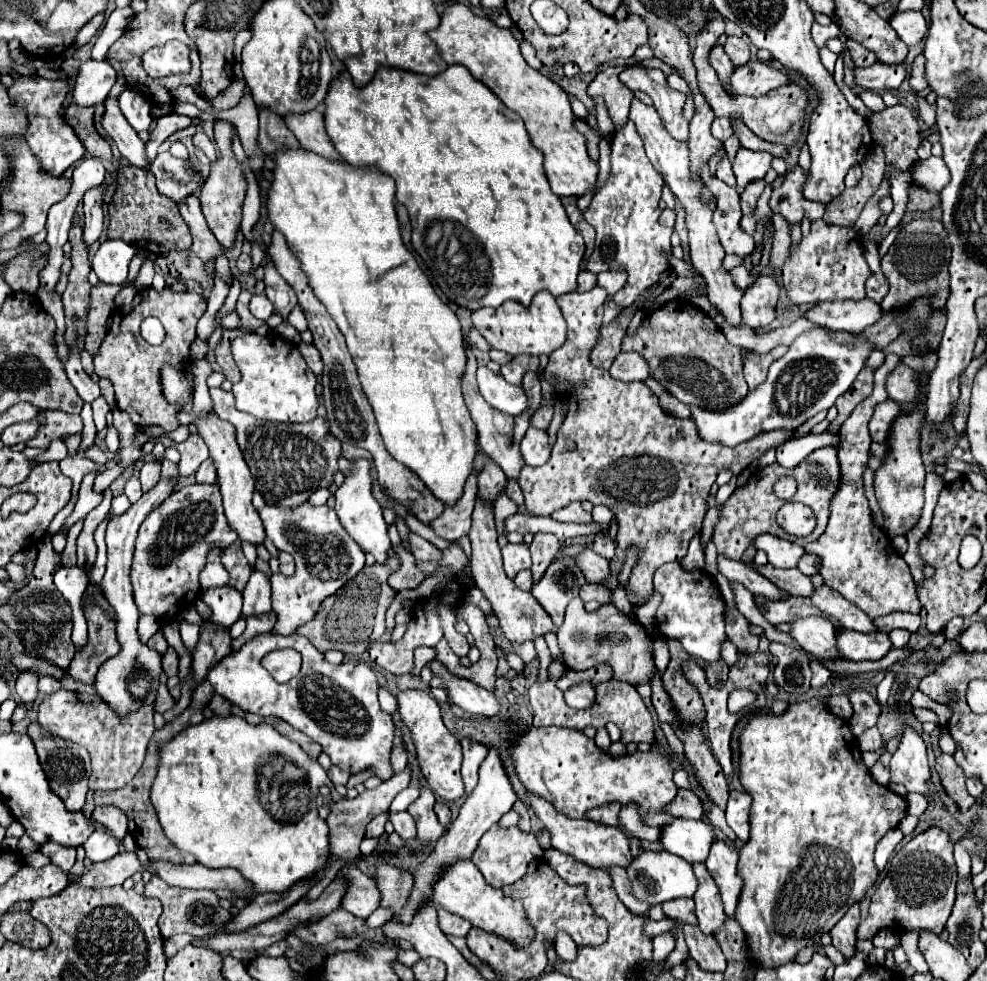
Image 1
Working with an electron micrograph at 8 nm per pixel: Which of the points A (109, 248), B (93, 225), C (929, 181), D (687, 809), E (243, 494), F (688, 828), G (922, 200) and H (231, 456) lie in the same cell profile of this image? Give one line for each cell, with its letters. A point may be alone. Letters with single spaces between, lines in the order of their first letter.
A
B
C
D
E H
F
G

